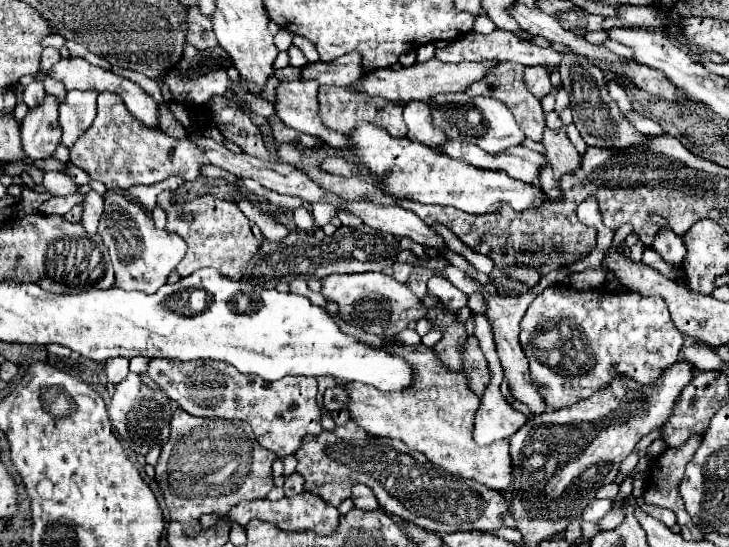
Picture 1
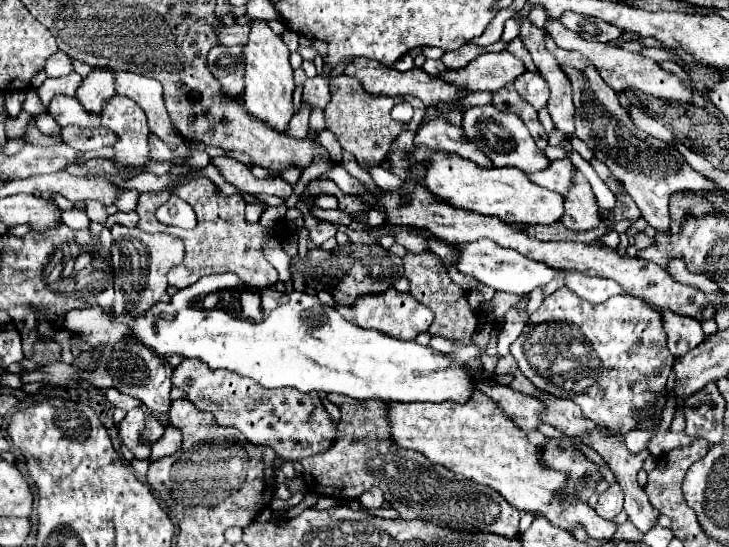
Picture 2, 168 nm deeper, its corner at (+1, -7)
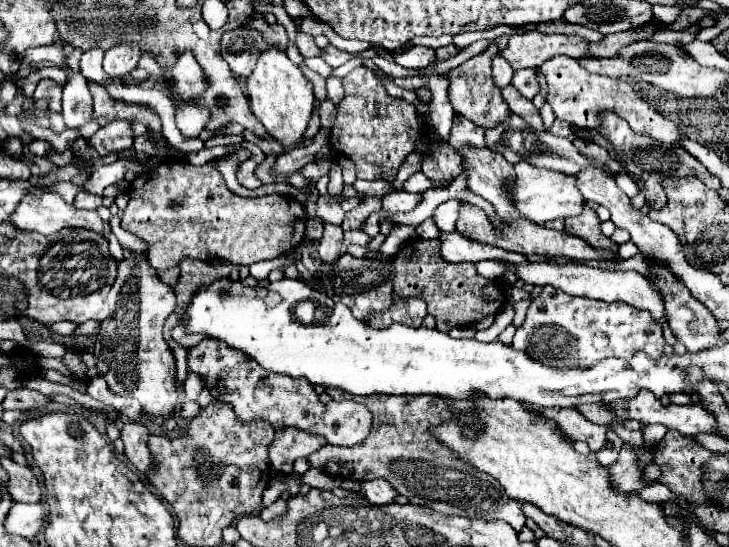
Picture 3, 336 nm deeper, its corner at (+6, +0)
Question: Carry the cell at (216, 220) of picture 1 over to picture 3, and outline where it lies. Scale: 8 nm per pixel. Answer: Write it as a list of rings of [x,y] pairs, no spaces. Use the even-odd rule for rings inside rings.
[[[190,163],[184,165],[158,165],[152,173],[142,173],[134,179],[130,189],[128,207],[122,213],[122,227],[128,233],[138,235],[148,243],[148,259],[156,269],[170,269],[178,267],[182,259],[228,259],[234,265],[252,265],[258,261],[270,261],[278,255],[294,251],[304,239],[304,225],[306,225],[306,209],[300,201],[284,195],[266,195],[258,199],[238,197],[236,193],[228,191],[226,181],[212,165],[194,167]],[[170,201],[180,201],[182,209],[172,211],[168,209]]]

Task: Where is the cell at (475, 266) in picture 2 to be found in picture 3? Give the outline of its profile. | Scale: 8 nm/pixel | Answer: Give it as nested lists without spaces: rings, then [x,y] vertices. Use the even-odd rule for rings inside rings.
[[[526,261],[522,265],[508,263],[506,271],[510,267],[514,267],[516,277],[524,281],[526,285],[552,285],[576,297],[588,297],[588,299],[600,299],[600,301],[624,301],[636,309],[650,311],[652,319],[658,325],[662,327],[668,325],[668,317],[664,317],[664,297],[660,297],[660,293],[656,293],[656,289],[648,285],[648,279],[636,271],[610,271],[610,269],[598,269],[590,265],[578,265],[578,263],[558,265],[558,263],[532,263],[532,261]]]

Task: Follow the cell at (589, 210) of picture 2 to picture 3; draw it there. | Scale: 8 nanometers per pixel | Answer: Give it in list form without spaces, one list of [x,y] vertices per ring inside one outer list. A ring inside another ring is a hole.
[[[588,201],[582,205],[582,213],[580,215],[566,219],[566,233],[572,233],[572,235],[578,235],[578,237],[586,239],[596,249],[618,251],[618,245],[612,239],[602,235],[600,219],[598,219],[596,211],[592,209],[592,205]]]

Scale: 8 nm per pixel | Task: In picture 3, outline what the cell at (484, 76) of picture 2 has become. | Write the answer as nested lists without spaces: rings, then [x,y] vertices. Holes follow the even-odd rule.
[[[528,31],[522,35],[510,35],[508,47],[500,51],[500,55],[512,65],[514,71],[526,67],[540,67],[552,55],[570,55],[582,57],[586,53],[588,41],[566,35],[542,35],[538,31]]]

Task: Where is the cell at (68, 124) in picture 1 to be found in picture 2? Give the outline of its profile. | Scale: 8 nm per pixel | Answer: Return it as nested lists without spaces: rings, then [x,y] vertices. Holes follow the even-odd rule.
[[[97,68],[83,80],[81,88],[77,90],[77,100],[91,112],[101,110],[103,104],[115,96],[115,70]]]

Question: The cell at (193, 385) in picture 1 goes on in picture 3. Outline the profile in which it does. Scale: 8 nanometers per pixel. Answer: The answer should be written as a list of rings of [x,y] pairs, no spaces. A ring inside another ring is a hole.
[[[204,339],[188,349],[188,371],[202,379],[204,389],[210,391],[214,401],[232,405],[238,421],[268,421],[274,431],[294,427],[324,437],[330,445],[352,447],[364,441],[370,433],[372,413],[366,405],[356,401],[330,401],[322,403],[312,385],[304,379],[292,379],[288,375],[270,373],[262,377],[262,367],[248,359],[244,353],[230,349],[228,345]]]

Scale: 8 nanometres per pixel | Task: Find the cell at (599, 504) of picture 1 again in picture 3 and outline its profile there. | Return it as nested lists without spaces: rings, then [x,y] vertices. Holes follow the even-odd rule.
[[[624,445],[620,449],[620,457],[618,461],[608,467],[608,473],[612,473],[612,489],[620,489],[620,491],[632,491],[632,489],[642,489],[646,487],[646,483],[642,483],[642,473],[638,471],[638,463],[636,463],[636,455],[632,453],[632,447]]]

